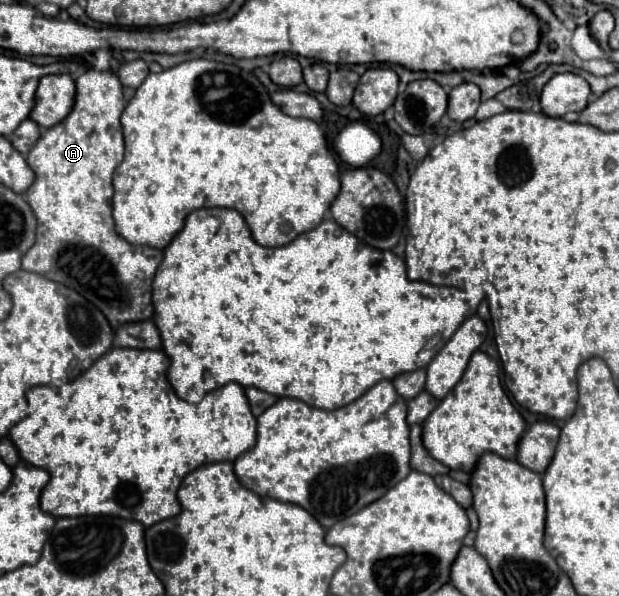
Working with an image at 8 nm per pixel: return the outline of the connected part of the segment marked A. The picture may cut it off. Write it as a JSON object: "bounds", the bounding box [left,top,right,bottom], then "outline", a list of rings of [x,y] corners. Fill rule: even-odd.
{"bounds":[22,69,164,329],"outline":[[[88,69],[76,79],[76,103],[72,113],[62,123],[46,129],[26,157],[28,165],[36,173],[36,181],[26,191],[26,197],[38,219],[38,229],[34,247],[22,259],[22,269],[40,273],[90,299],[90,303],[104,313],[112,329],[118,329],[124,323],[152,319],[152,279],[160,261],[164,259],[162,249],[130,245],[114,229],[110,201],[114,197],[112,175],[124,157],[124,135],[120,125],[122,111],[124,95],[120,79],[110,71]]]}

